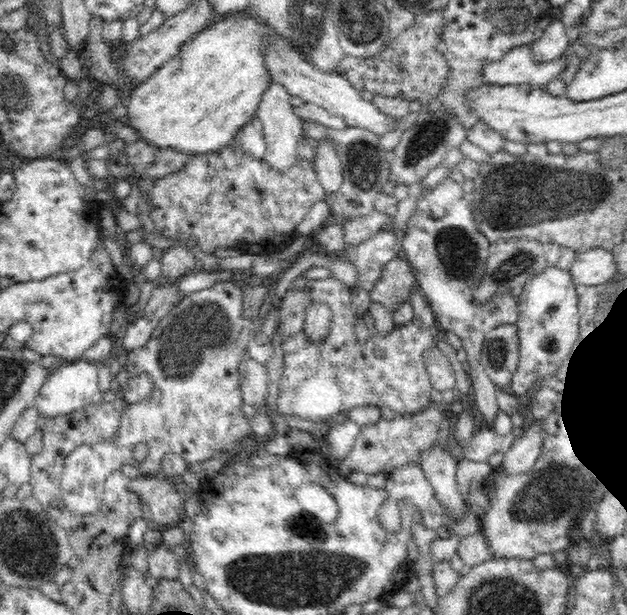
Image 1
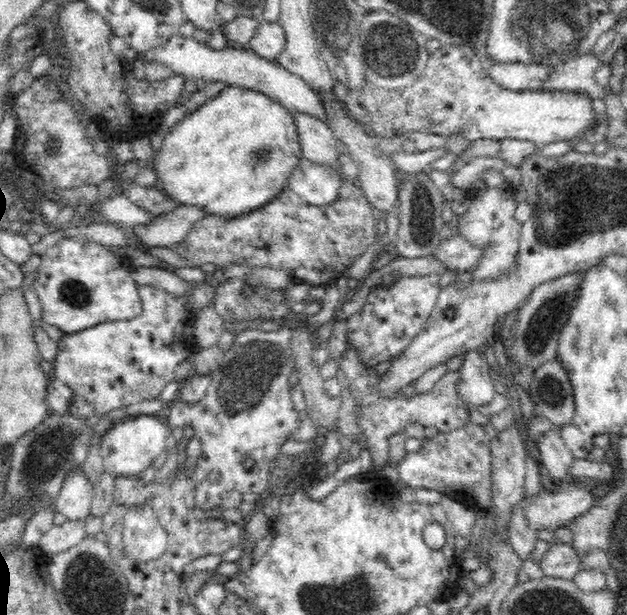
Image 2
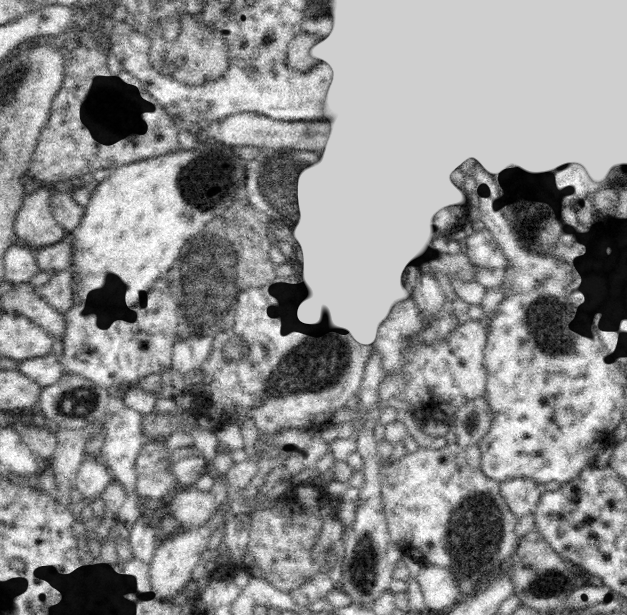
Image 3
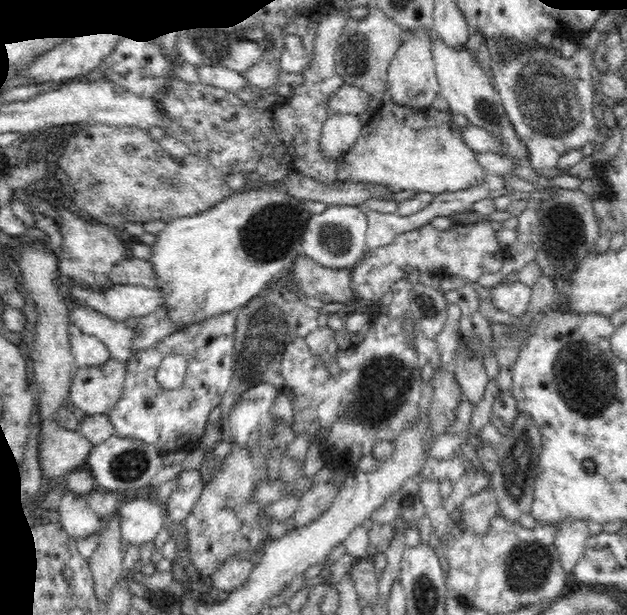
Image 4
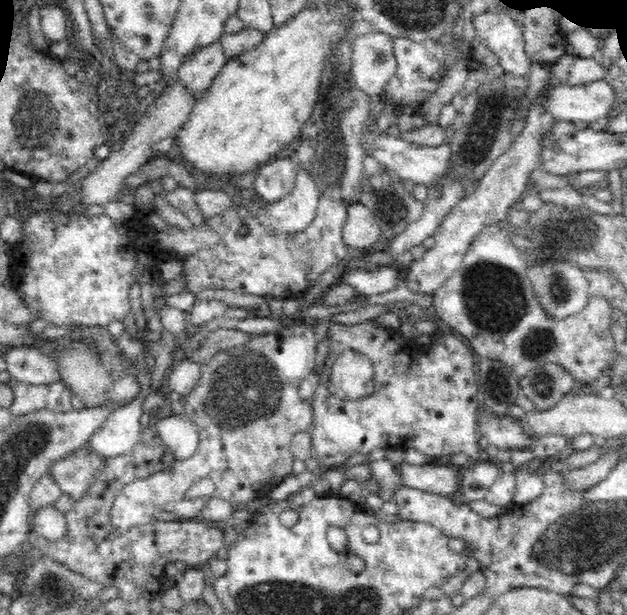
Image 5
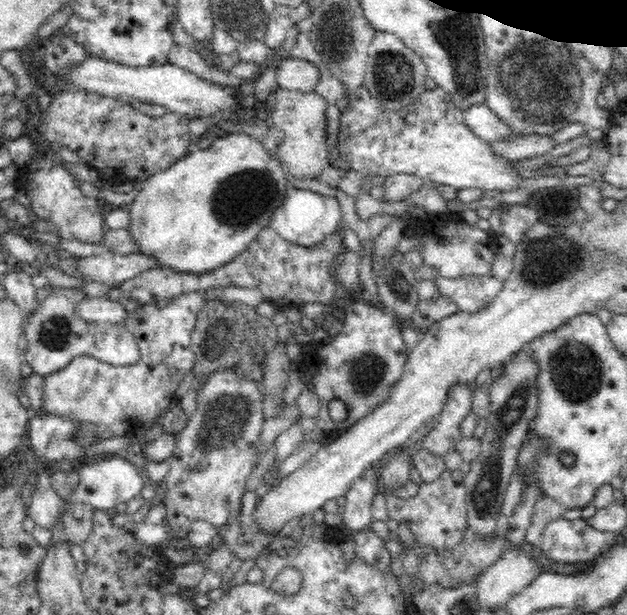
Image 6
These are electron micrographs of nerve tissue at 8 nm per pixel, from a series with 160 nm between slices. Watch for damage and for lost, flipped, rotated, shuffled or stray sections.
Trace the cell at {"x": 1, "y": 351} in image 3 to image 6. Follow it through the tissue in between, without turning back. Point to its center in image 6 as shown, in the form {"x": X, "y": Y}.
{"x": 57, "y": 334}

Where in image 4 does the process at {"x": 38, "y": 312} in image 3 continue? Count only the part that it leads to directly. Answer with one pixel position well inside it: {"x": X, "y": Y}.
{"x": 87, "y": 351}

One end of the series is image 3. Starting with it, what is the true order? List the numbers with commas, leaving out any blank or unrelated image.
3, 4, 6, 2, 1, 5

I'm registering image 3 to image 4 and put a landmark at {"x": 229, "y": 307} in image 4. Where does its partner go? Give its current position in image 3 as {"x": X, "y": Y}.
{"x": 169, "y": 257}

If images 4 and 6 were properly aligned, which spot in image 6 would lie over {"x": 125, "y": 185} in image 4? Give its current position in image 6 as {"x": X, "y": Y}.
{"x": 104, "y": 153}

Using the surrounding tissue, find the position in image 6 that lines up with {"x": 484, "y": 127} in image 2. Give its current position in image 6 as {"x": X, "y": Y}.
{"x": 473, "y": 176}

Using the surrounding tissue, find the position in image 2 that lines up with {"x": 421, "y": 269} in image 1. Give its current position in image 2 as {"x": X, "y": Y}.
{"x": 481, "y": 298}

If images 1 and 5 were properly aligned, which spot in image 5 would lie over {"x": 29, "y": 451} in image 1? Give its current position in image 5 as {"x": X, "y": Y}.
{"x": 59, "y": 502}

